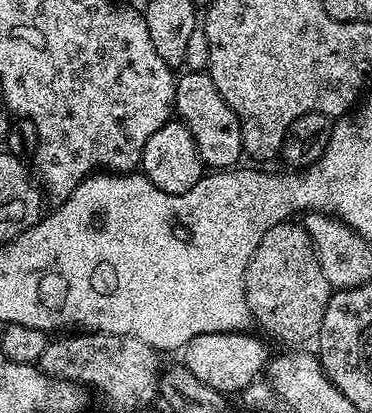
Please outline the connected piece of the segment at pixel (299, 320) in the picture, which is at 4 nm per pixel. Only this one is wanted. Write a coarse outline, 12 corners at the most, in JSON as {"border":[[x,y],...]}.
{"border":[[281,222],[246,270],[252,320],[315,341],[334,291],[303,223]]}

